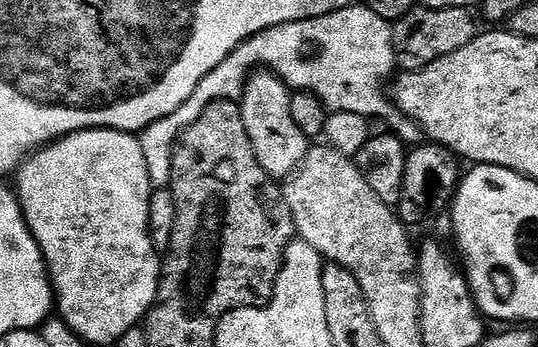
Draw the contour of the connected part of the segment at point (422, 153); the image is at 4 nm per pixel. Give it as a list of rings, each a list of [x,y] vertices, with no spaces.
[[[421,142],[410,147],[403,170],[403,194],[399,194],[399,202],[395,206],[402,224],[406,226],[425,224],[428,220],[443,215],[444,212],[446,215],[450,211],[462,179],[462,161],[450,148],[445,148],[436,142]]]

